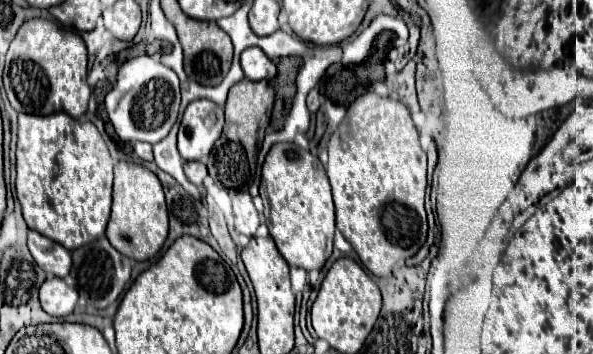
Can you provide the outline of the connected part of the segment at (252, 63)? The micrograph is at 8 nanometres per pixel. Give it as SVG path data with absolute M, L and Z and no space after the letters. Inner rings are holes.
M247 48L241 54L241 68L245 72L245 78L259 82L259 80L271 80L277 74L275 64L261 52L261 48Z

